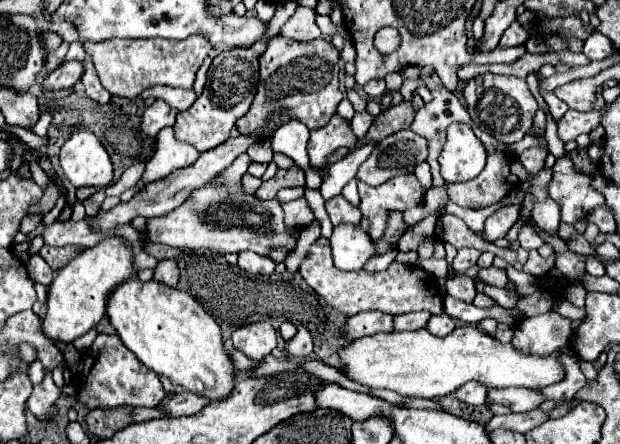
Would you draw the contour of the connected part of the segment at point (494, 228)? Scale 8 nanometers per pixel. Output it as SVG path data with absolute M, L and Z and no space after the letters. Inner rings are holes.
M516 206L500 208L494 216L486 218L484 230L478 236L484 238L484 240L488 240L488 242L494 242L498 238L504 238L508 234L510 226L516 222L516 218L518 218L518 208Z

